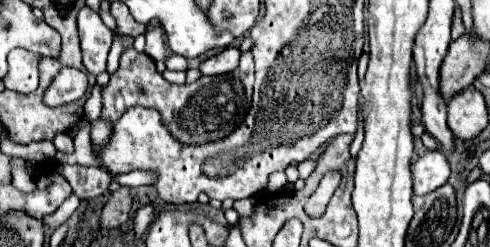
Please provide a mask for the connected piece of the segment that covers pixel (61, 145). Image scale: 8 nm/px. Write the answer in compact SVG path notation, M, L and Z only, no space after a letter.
M57 134L55 140L53 140L53 144L55 144L55 148L59 152L65 152L65 154L73 152L73 138L69 134Z

